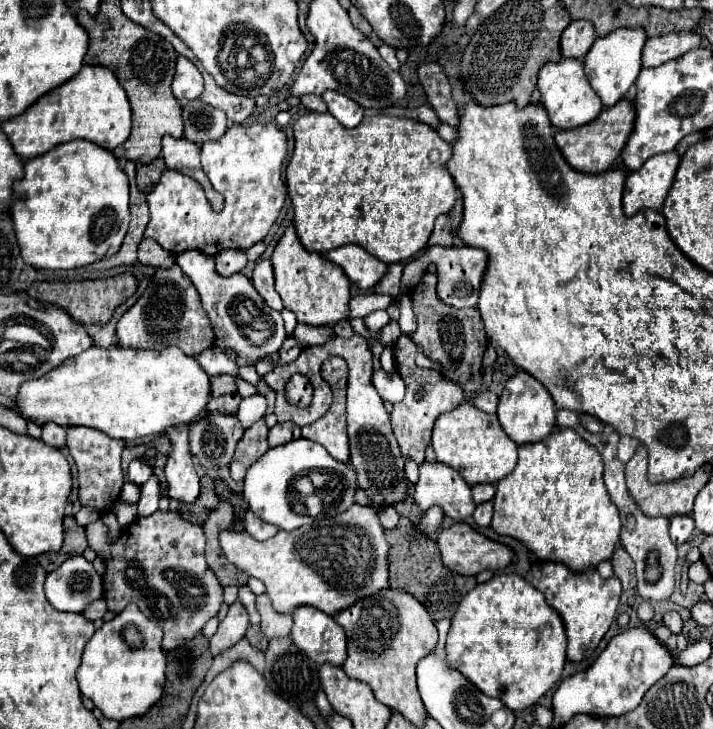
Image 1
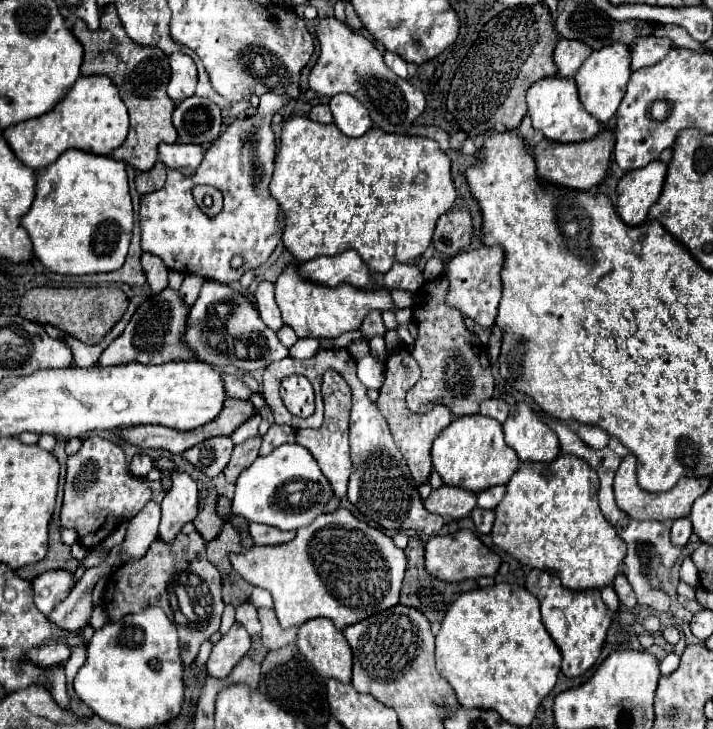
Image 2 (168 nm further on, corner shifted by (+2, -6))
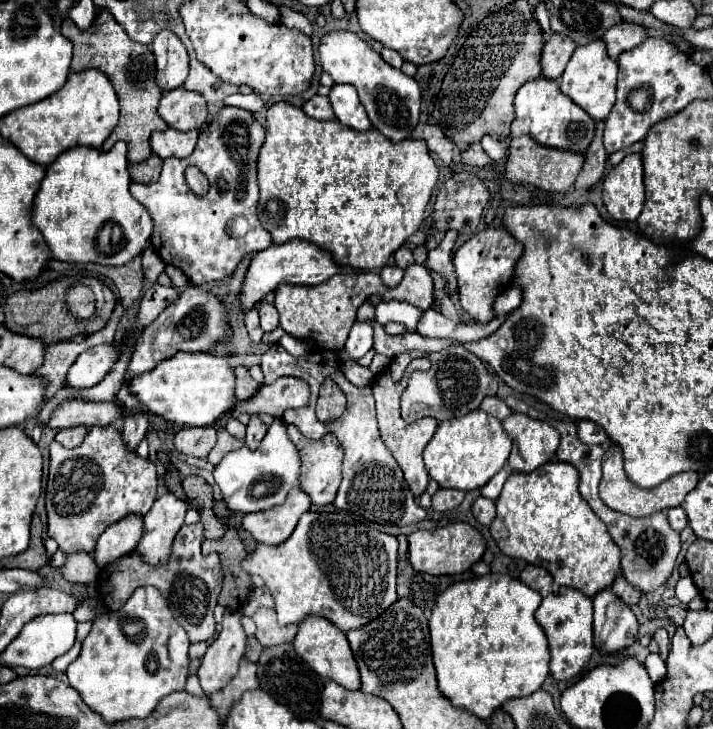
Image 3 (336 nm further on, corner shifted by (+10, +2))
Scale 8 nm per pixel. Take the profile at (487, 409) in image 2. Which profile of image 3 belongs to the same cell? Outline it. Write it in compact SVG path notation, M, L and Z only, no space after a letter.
M487 397L487 399L481 403L481 409L483 409L485 413L497 417L499 421L507 419L507 417L513 413L513 411L505 405L505 401L501 401L501 399L497 399L497 397Z

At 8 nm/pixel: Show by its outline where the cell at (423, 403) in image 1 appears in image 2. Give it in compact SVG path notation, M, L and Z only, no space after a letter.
M401 347L395 353L391 353L385 361L385 385L379 391L379 399L377 399L377 407L381 411L381 415L387 419L391 435L395 439L395 445L401 449L407 467L415 479L415 483L425 483L429 473L431 473L431 443L433 439L439 435L439 431L443 431L451 421L453 421L453 413L445 407L445 405L435 405L429 413L411 413L407 403L405 403L405 395L407 391L419 381L421 369L417 365L417 361L413 359L413 355L409 353L409 349Z

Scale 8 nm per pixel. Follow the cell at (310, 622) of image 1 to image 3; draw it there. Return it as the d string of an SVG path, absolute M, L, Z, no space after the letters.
M307 617L297 631L297 637L293 641L293 647L297 655L323 679L341 683L349 691L357 691L361 687L361 677L359 677L359 667L353 657L353 651L349 647L349 641L341 629L337 629L331 621L325 621L323 617Z

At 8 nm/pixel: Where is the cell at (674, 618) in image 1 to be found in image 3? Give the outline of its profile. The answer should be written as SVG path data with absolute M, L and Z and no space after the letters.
M659 629L659 631L653 635L653 639L655 639L657 645L659 645L659 653L661 653L663 661L667 661L667 655L669 655L669 637L667 637L667 631L665 631L665 629Z

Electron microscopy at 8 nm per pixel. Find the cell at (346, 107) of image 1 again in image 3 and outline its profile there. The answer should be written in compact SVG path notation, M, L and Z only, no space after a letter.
M335 85L331 87L331 105L335 111L337 121L343 125L357 129L357 131L367 131L371 129L371 121L365 113L365 107L361 105L357 91L351 85Z

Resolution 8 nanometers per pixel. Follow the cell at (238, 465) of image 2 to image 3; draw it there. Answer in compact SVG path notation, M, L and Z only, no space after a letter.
M221 427L221 429L217 431L217 443L215 443L215 447L211 449L211 453L207 455L207 461L209 461L211 465L217 465L217 461L221 461L221 457L223 457L225 453L235 451L235 449L239 449L239 447L243 447L243 445L245 445L243 441L237 441L235 437L229 437L229 433Z

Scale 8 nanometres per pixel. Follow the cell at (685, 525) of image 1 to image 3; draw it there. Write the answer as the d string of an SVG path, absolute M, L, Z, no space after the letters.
M673 507L667 511L669 515L669 523L675 531L683 531L687 527L687 513L683 511L683 507Z

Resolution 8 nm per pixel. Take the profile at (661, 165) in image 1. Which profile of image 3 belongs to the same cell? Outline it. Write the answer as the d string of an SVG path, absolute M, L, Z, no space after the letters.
M627 155L603 179L603 205L619 221L635 221L645 203L641 155Z

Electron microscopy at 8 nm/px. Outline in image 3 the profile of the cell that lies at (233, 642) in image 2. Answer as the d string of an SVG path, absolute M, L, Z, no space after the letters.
M225 611L223 629L217 639L209 645L205 659L199 667L199 681L205 695L217 693L223 689L239 669L239 661L245 653L245 631L241 627L239 611Z

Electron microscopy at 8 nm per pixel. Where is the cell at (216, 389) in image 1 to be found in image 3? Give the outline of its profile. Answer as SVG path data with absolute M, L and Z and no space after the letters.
M237 367L237 369L235 369L235 375L237 375L237 399L239 399L239 401L251 399L251 397L259 391L261 383L257 383L257 381L249 375L249 369L247 369L247 367Z

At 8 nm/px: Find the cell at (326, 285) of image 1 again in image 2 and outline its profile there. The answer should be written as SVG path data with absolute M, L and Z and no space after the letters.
M289 263L283 273L275 281L275 301L281 309L283 323L289 325L297 337L337 337L347 331L359 329L361 321L365 315L373 309L387 311L391 309L391 297L389 291L379 289L379 291L363 291L363 289L353 289L353 285L337 285L337 287L327 287L319 285L313 281L305 281L299 271L297 263Z

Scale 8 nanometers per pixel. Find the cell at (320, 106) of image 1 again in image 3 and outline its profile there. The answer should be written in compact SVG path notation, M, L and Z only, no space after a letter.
M315 95L313 99L309 99L303 105L303 111L313 119L335 119L335 113L333 113L333 107L329 103L329 97Z

